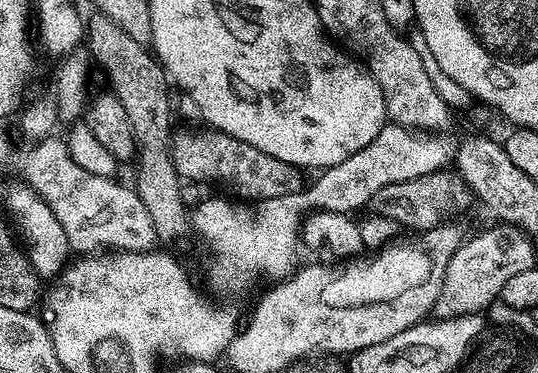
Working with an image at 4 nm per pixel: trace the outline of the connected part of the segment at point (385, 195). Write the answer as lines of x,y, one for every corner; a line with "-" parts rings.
445,169
378,189
370,207
377,214
394,217
394,221
398,221
403,228
423,232
439,227
448,218
454,219
452,217
462,214
471,203
474,203
474,196
463,176
457,170

